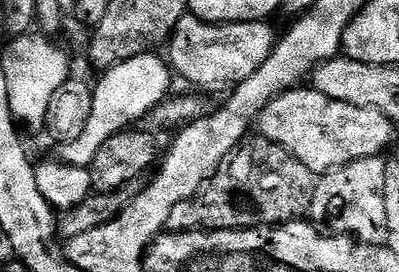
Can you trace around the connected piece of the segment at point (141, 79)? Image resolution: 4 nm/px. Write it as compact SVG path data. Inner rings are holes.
M157 53L132 56L115 66L105 67L101 71L102 79L92 86L90 115L80 132L72 140L61 143L61 161L73 166L90 167L96 152L100 152L104 140L116 136L120 131L131 127L146 114L149 115L159 103L166 100L171 93L170 78L172 70L165 57L157 58Z

